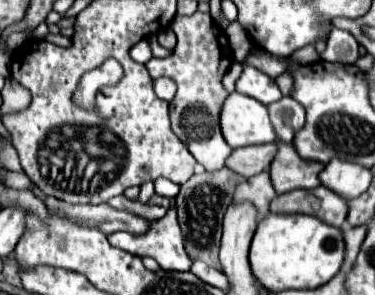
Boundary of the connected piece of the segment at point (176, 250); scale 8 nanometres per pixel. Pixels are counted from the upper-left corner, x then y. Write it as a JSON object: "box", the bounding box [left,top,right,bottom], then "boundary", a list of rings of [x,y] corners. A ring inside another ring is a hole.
{"box":[110,207,192,271],"boundary":[[[170,207],[166,217],[154,221],[154,231],[146,237],[134,237],[132,233],[110,233],[110,245],[120,247],[138,257],[152,257],[166,271],[190,271],[192,257],[186,253],[184,237],[176,221],[176,209]]]}

